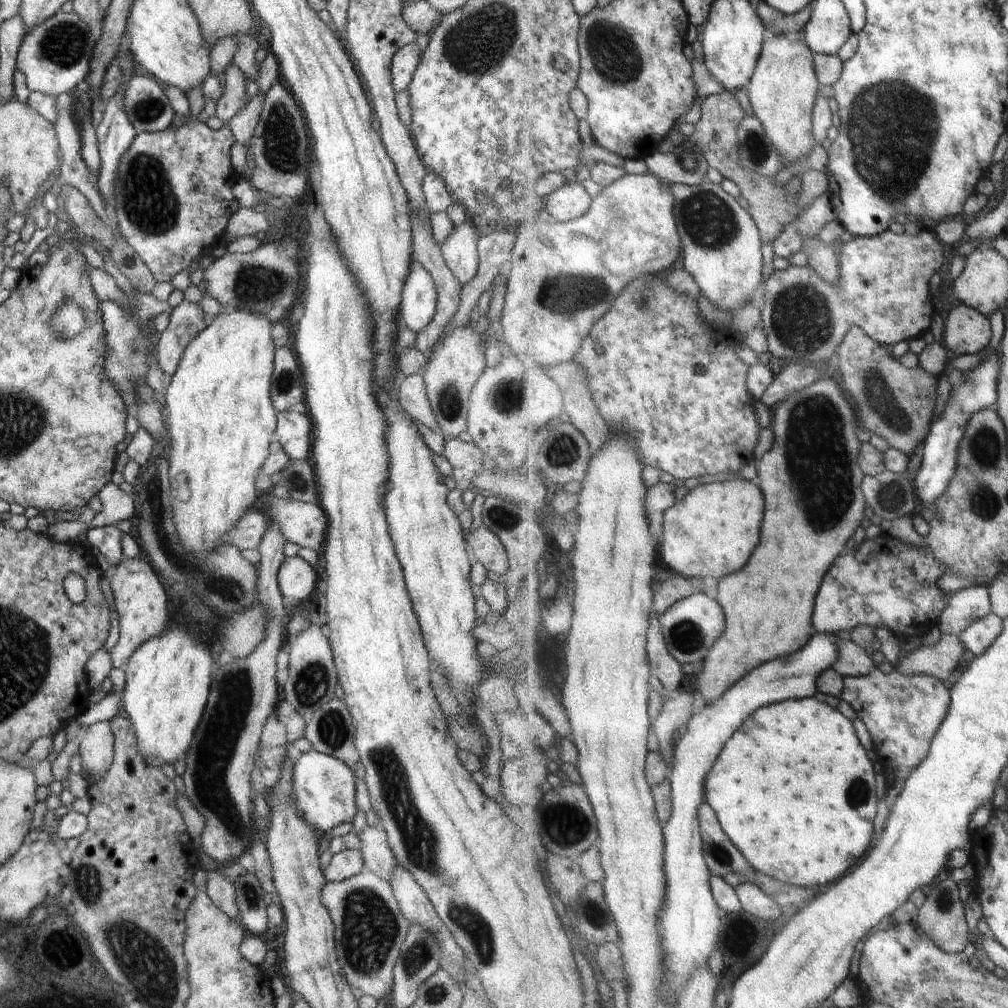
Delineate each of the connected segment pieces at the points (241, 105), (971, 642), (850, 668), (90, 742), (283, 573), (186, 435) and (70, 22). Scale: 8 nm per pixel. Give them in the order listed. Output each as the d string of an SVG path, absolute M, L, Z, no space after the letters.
M230 63L222 75L223 92L216 104L216 117L227 124L248 106L250 100L245 86L245 75L236 64Z
M993 613L987 618L974 622L974 625L970 626L965 634L960 634L960 638L967 650L978 657L990 650L990 646L993 646L994 642L1002 637L1004 630L1005 620Z
M837 636L840 646L840 656L833 670L840 672L845 678L848 676L864 677L876 668L874 653L869 653L866 648L856 644L847 636Z
M102 720L81 731L79 754L82 769L90 776L104 776L113 762L114 734L111 720Z
M298 555L285 557L277 573L277 584L284 597L303 604L314 593L317 572Z
M224 306L224 311L209 319L206 328L190 340L176 373L169 378L163 400L170 435L167 453L172 514L178 540L186 546L186 552L192 552L196 558L206 558L214 546L227 543L226 534L258 498L256 476L268 458L277 428L277 411L270 399L275 352L268 316Z
M59 11L34 30L25 34L17 54L16 69L26 78L30 91L61 97L69 100L74 96L76 86L83 82L90 72L90 60L96 40L90 28L75 13Z

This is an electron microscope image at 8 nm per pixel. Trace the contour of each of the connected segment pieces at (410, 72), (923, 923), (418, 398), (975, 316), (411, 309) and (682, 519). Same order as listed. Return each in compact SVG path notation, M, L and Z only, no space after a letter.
M416 41L398 48L391 62L391 78L395 93L408 89L422 54Z
M949 876L948 880L937 882L929 888L929 898L922 909L919 910L917 923L942 950L963 954L962 952L972 943L964 905L962 896L960 896L960 886Z
M422 373L400 378L396 390L396 400L398 400L400 408L411 418L443 434L439 430L438 422L436 422L429 404Z
M961 303L945 322L944 344L953 356L980 354L992 342L992 322L976 307Z
M414 258L410 260L410 272L402 286L401 298L398 314L410 330L420 332L434 317L438 294L432 276Z
M742 477L698 485L665 513L661 552L667 567L700 580L707 576L722 580L732 572L744 570L762 542L766 510L766 496L761 486Z

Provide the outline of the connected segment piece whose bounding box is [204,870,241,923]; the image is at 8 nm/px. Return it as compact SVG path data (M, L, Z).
M206 870L204 873L207 878L205 894L226 916L241 923L232 879L226 878L218 871L214 870Z

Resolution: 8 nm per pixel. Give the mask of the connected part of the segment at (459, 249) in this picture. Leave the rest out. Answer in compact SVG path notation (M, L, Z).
M465 221L458 226L454 225L446 242L439 246L446 266L461 286L473 280L478 272L477 243L479 236L476 224Z

